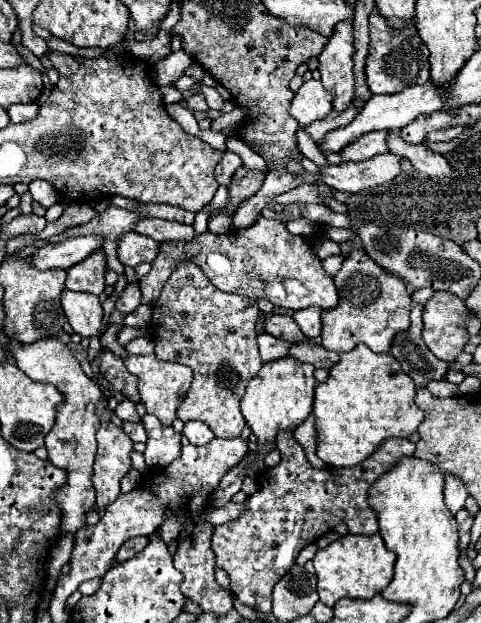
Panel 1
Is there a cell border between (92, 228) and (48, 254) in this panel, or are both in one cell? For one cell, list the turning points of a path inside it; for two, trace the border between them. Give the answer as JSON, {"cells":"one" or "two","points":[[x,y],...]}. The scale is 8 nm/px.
{"cells":"two","points":[[48,242],[58,243],[77,235],[104,235],[106,240],[103,243],[102,249]]}

